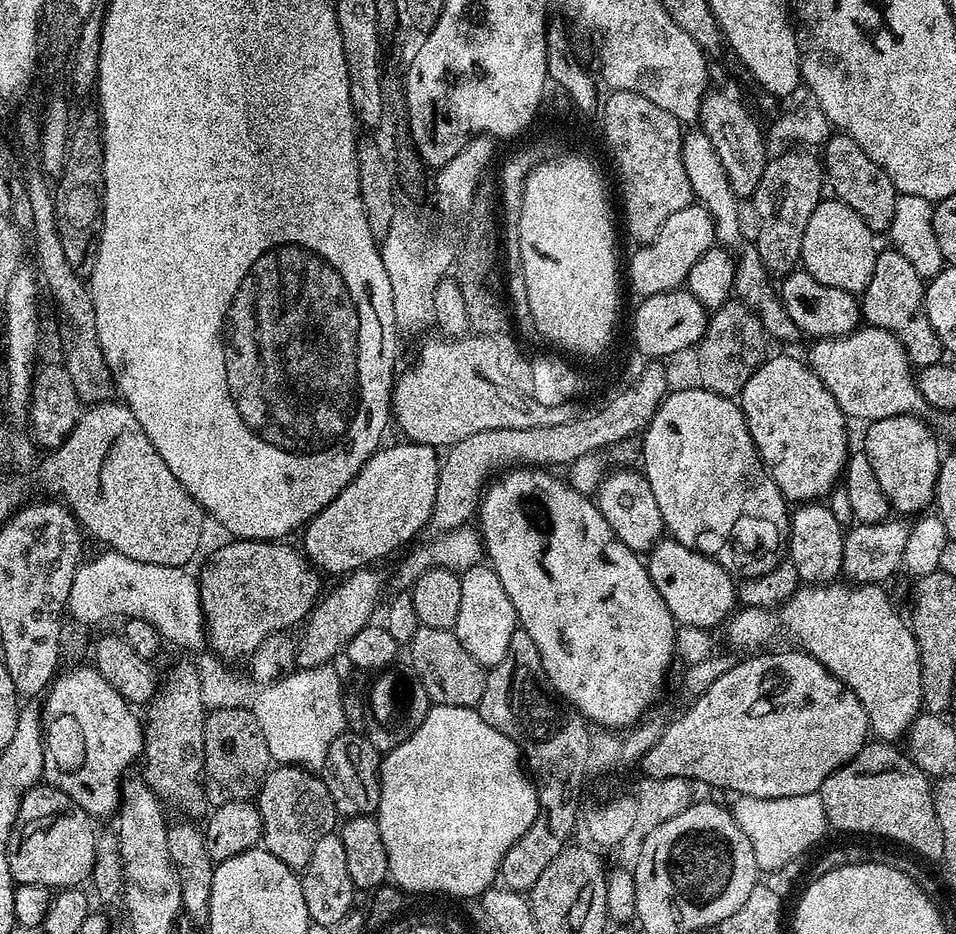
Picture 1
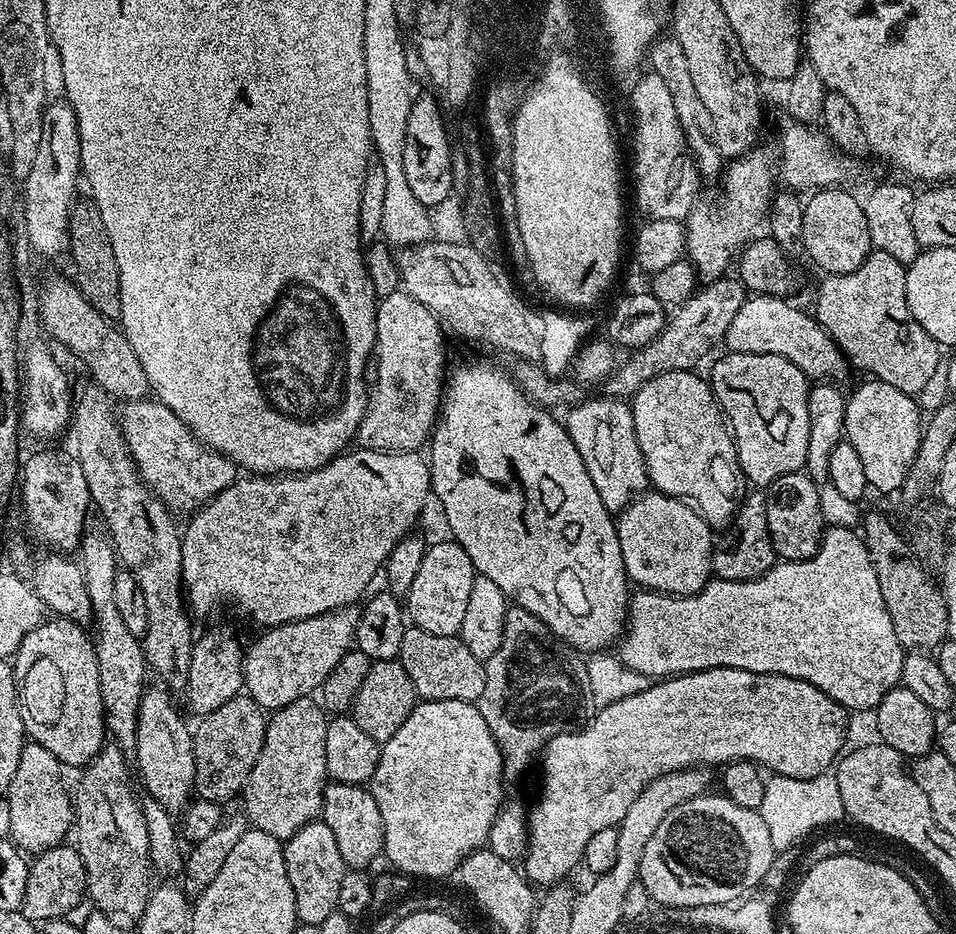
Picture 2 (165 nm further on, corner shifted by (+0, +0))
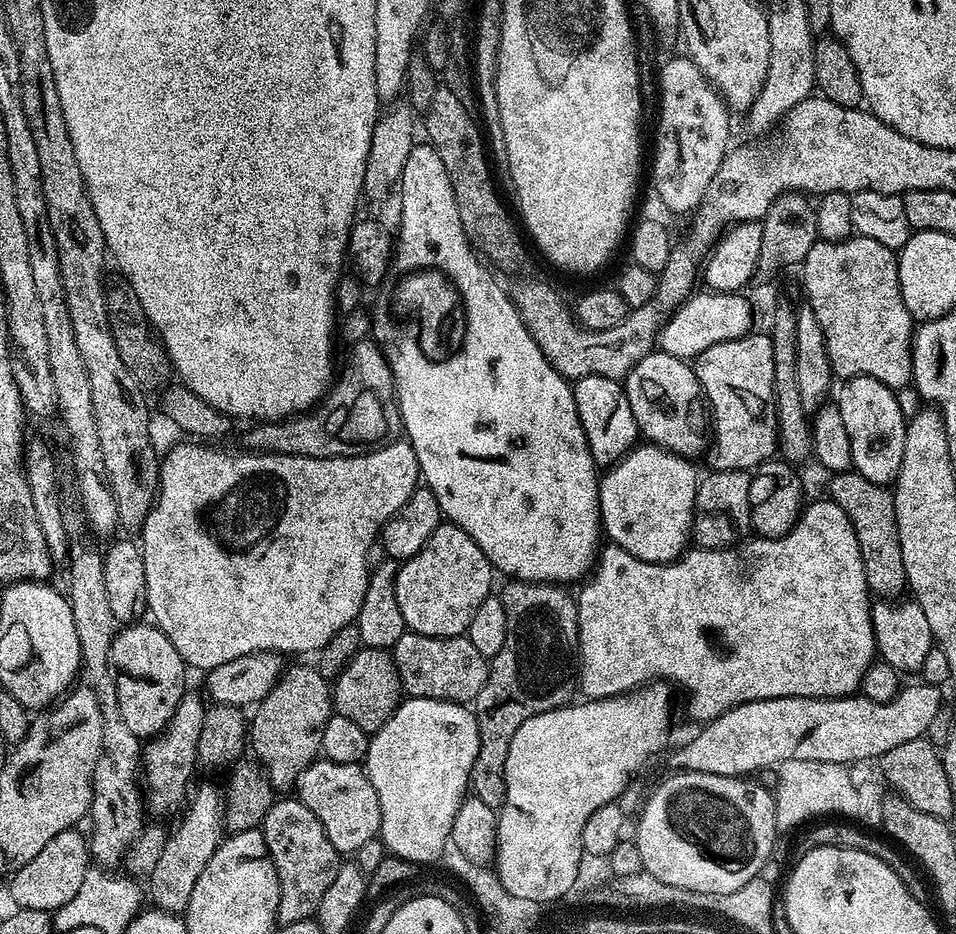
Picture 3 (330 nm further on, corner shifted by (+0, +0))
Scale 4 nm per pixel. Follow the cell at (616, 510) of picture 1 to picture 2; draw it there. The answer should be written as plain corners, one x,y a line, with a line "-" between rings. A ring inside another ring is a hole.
601,395
601,400
592,400
571,407
567,412
566,427
578,454
582,454
582,462
586,462
586,474
590,474
590,482
598,490
598,498
602,498
602,506
613,514
619,514
629,508
639,496
643,496
649,487
648,471
642,450
638,446
638,434
634,430
632,409
623,399

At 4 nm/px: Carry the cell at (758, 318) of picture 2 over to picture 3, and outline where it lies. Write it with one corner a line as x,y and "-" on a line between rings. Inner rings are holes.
703,291
689,296
681,308
665,319
658,337
659,351
677,356
679,360
691,361
710,350
710,346
738,340
753,331
753,312
747,295
740,292

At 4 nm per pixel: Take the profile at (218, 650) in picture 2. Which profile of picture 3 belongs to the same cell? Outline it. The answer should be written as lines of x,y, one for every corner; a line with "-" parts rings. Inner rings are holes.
192,690
185,691
180,704
174,710
172,720
165,731
151,737
143,745
140,753
140,767
142,769
143,803
153,817
164,818
176,807
179,809
185,803
188,783
198,769
198,734
202,734
202,722
206,711
205,697

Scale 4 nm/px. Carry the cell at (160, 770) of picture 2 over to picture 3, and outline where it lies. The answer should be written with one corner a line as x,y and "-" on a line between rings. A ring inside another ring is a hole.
137,622
121,627
115,633
112,640
111,661
117,676
117,700
122,719
126,722
131,733
139,738
151,738
159,732
165,731
172,720
174,710
179,706
180,699
184,697
186,685
184,685
184,672
186,665
184,660
174,650
174,642
166,638
166,634
155,623

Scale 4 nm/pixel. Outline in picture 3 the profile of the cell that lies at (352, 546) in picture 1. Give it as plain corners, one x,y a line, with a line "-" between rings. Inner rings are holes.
397,438
383,448
374,448
360,456
302,458
273,452
223,452
220,446
209,446
204,442
188,443
192,444
176,444
165,456
163,453
160,460
160,490
138,532
140,553
146,566
146,598
151,619
156,627
164,631
166,638
174,642
174,650
178,650
189,669
211,670
222,666
222,662
242,658
251,652
319,653
326,642
330,642
330,638
334,638
334,634
338,634
342,626
353,623
362,610
362,598
366,598
370,575
368,551
372,544
374,548
377,543
380,533
384,531
385,522
398,514
402,506
406,506
410,494
414,494
421,483
418,458
411,444
407,439

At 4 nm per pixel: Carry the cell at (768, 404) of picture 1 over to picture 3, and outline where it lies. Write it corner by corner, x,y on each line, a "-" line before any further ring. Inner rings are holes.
749,334
710,346
710,350
695,357
694,367
710,409
710,451
707,456
711,467
717,472
755,470
773,459
778,452
778,441
771,335

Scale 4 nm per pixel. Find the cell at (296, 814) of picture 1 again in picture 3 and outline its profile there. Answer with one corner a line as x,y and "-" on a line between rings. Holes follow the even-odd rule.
296,664
285,667
280,680
266,694
266,698
255,705
253,716
250,716
250,748
253,748
255,759
262,765
267,778
276,790
295,789
296,779
321,755
320,743
322,730
326,730
326,722
334,715
332,690
329,681
324,679
319,667
308,664

